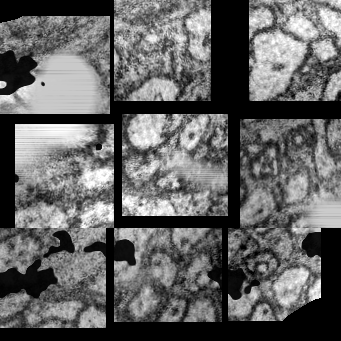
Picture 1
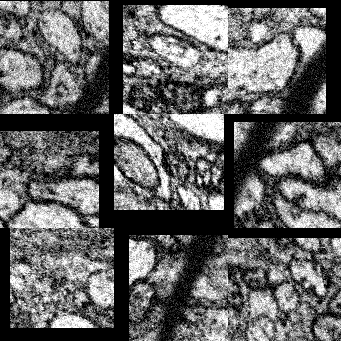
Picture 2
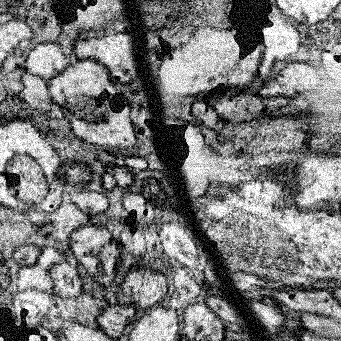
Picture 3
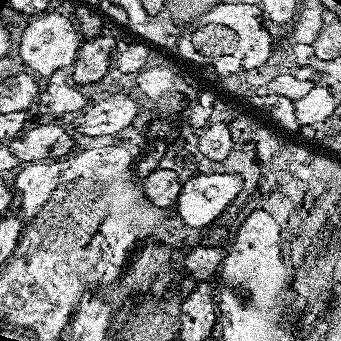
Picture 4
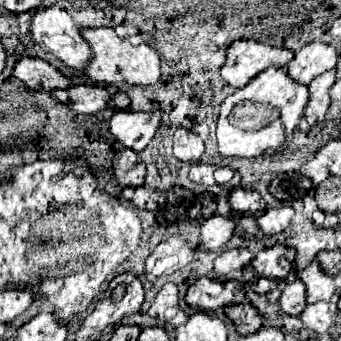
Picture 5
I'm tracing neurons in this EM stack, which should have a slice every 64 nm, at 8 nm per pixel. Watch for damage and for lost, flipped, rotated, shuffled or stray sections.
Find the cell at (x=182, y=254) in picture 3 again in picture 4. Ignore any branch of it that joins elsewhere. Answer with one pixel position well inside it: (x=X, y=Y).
(x=115, y=115)

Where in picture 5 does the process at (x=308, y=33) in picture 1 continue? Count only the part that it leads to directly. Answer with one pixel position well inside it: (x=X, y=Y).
(x=314, y=59)

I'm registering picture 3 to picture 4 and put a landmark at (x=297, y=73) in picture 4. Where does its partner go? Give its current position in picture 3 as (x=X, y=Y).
(x=21, y=91)

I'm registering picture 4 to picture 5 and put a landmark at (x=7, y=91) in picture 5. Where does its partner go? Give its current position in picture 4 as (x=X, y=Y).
(x=163, y=340)

